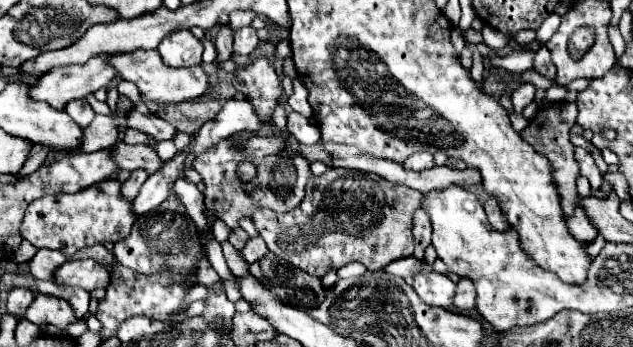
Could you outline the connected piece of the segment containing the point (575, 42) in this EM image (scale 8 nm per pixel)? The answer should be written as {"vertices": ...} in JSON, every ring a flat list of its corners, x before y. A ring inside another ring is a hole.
{"vertices":[[580,27,570,37,570,53,574,53,574,57,578,57,578,55,582,55,582,51,586,51,586,47,590,47,590,43,594,43,594,31,590,31,590,27,588,29]]}

